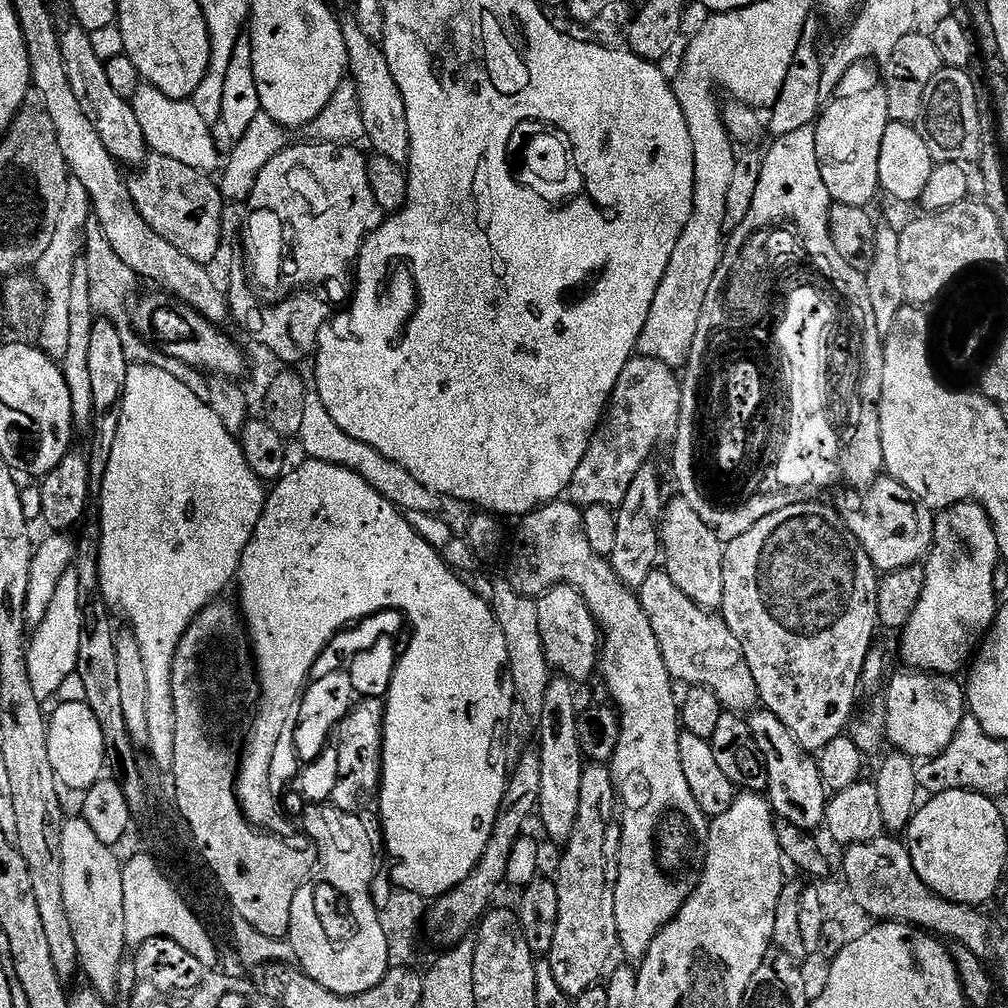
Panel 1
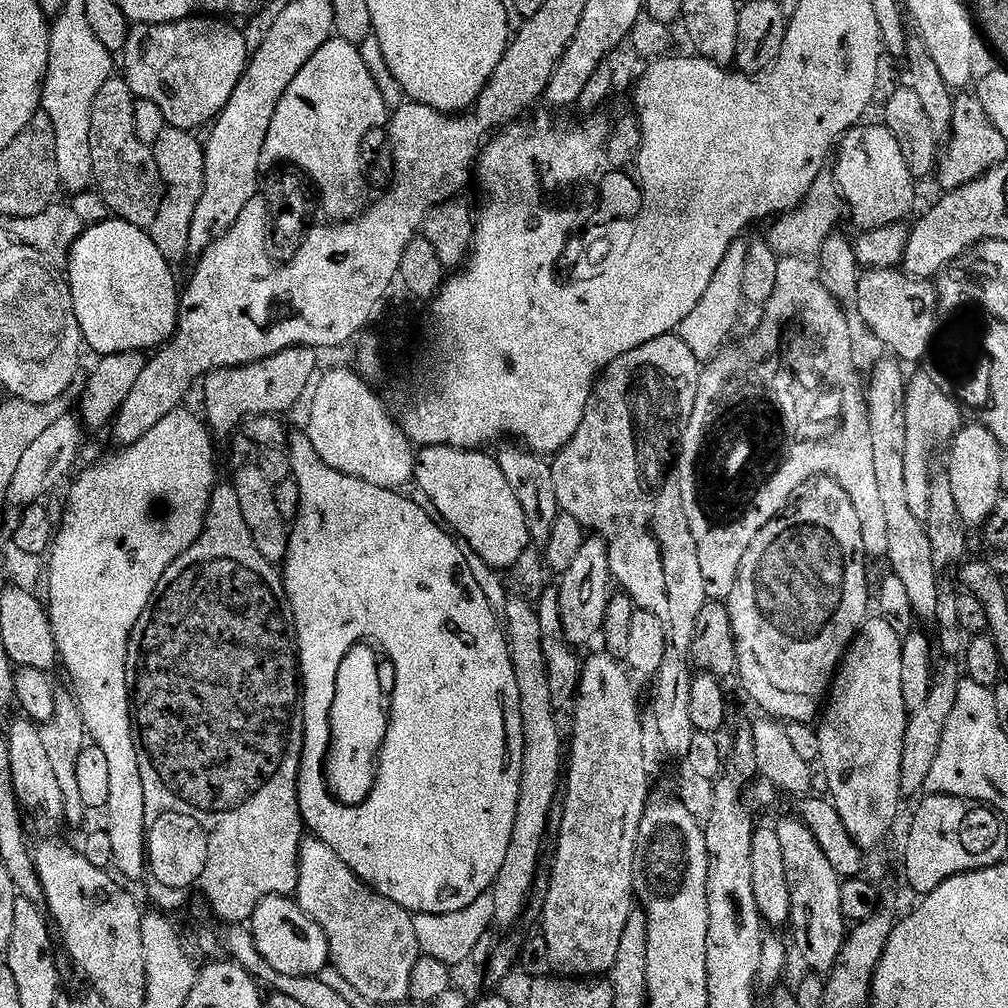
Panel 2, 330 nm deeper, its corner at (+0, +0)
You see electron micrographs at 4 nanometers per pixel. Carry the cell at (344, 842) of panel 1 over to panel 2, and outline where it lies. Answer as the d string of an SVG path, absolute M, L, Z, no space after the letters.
M268 895L255 908L250 931L258 952L280 974L300 978L317 977L329 965L329 942L325 932L293 899Z

